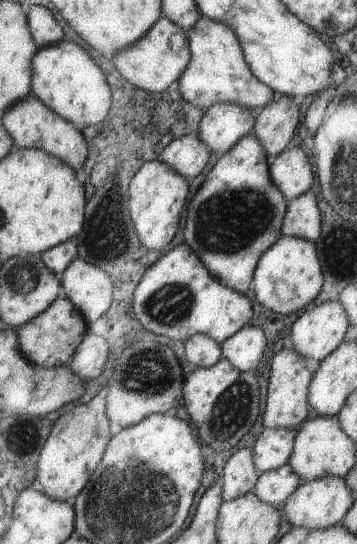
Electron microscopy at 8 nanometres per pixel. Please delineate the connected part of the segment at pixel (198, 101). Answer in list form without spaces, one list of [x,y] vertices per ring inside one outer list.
[[[203,17],[185,31],[190,61],[177,83],[183,101],[202,111],[216,103],[232,103],[250,111],[259,111],[272,101],[273,92],[252,75],[240,43],[231,29],[220,22]]]

